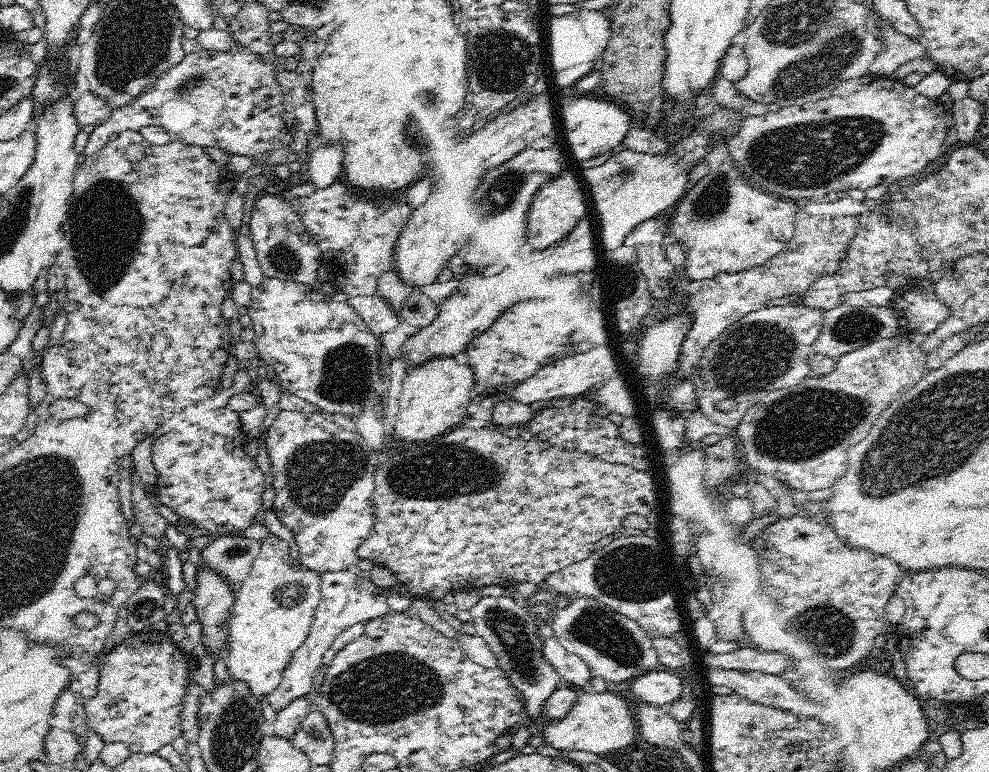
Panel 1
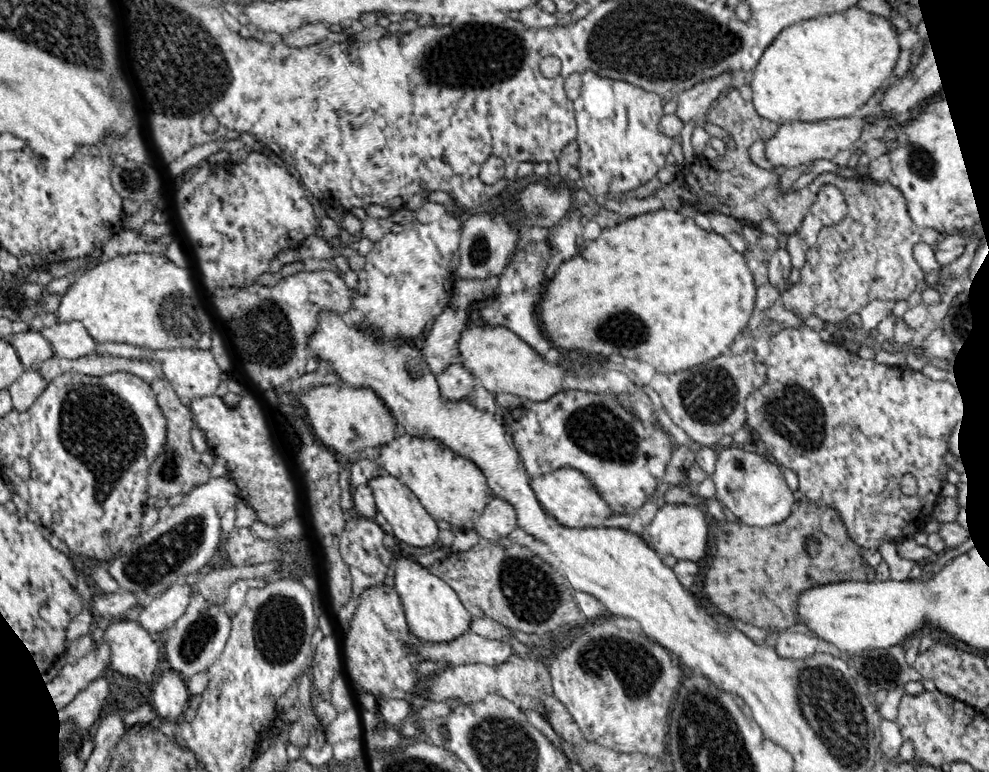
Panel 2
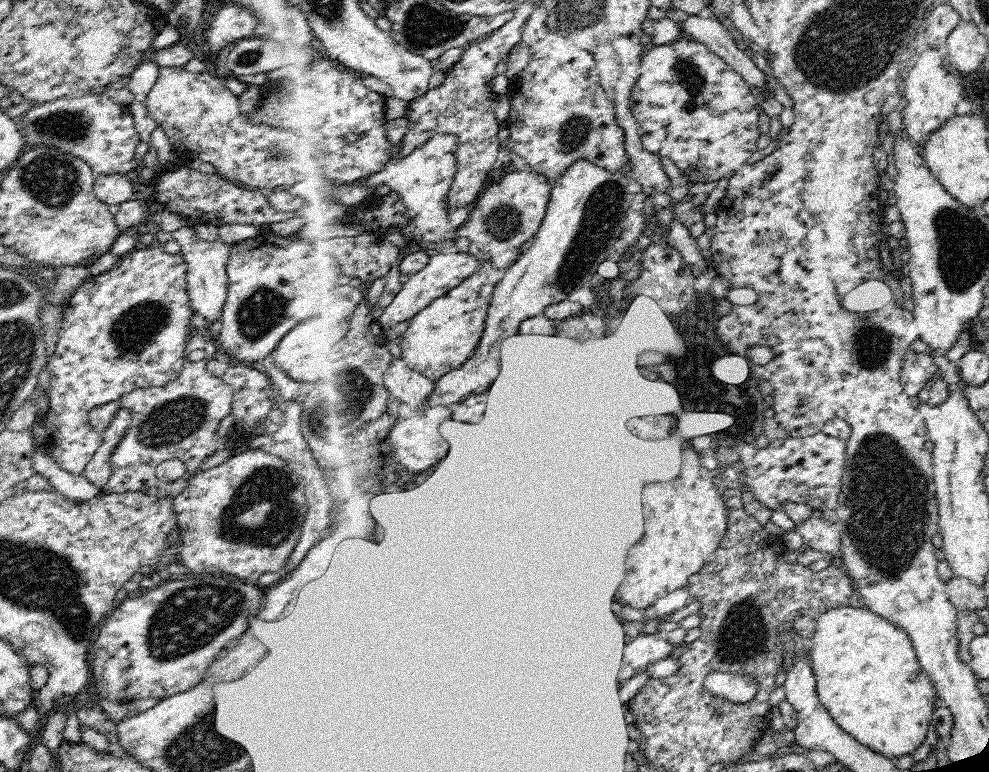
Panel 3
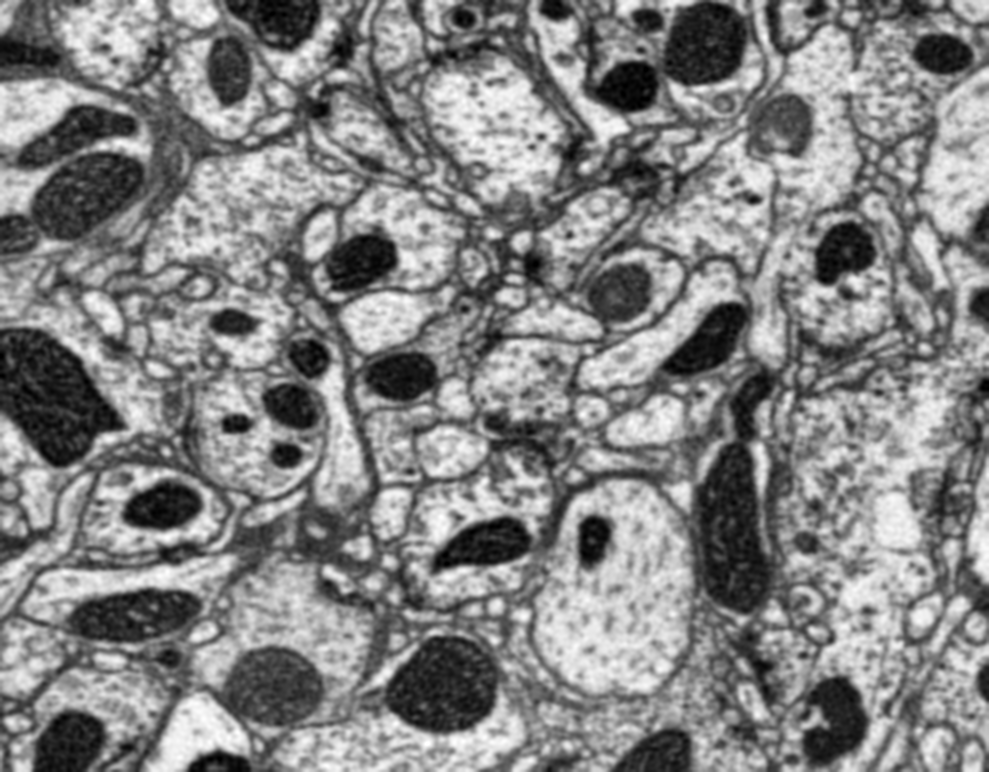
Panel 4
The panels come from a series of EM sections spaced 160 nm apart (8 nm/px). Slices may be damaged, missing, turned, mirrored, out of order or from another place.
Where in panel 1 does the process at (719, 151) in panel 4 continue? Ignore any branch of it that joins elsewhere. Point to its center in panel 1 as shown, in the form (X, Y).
(324, 475)

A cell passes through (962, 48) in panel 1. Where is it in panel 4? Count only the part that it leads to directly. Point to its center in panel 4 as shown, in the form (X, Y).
(27, 652)

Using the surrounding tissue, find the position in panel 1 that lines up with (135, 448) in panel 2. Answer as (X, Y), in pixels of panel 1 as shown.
(408, 663)

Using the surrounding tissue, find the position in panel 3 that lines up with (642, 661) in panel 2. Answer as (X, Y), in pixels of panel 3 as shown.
(275, 542)

